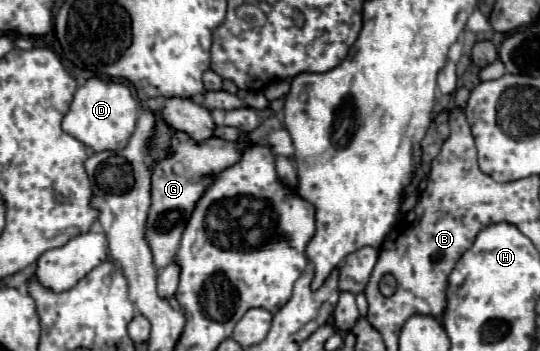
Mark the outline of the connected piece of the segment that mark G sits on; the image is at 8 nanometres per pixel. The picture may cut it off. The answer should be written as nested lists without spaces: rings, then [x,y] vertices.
[[[172,130],[172,158],[156,160],[152,164],[152,202],[146,222],[146,238],[152,250],[156,270],[168,266],[178,248],[180,236],[186,228],[186,222],[194,210],[196,200],[202,196],[206,186],[212,182],[212,176],[240,160],[240,144],[226,140],[204,140],[194,142],[188,134]]]

